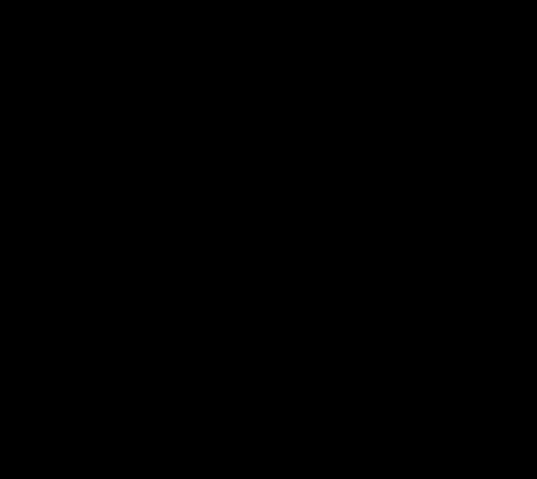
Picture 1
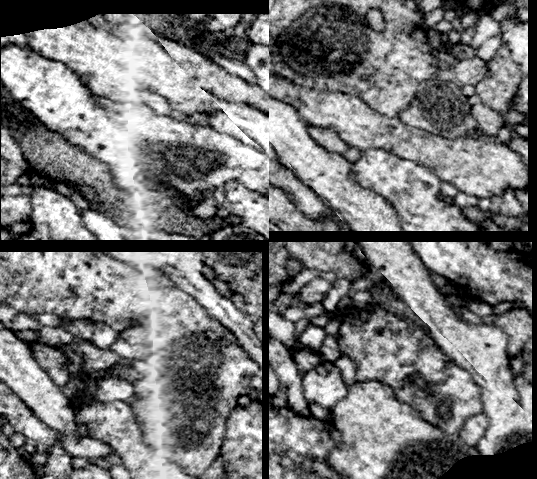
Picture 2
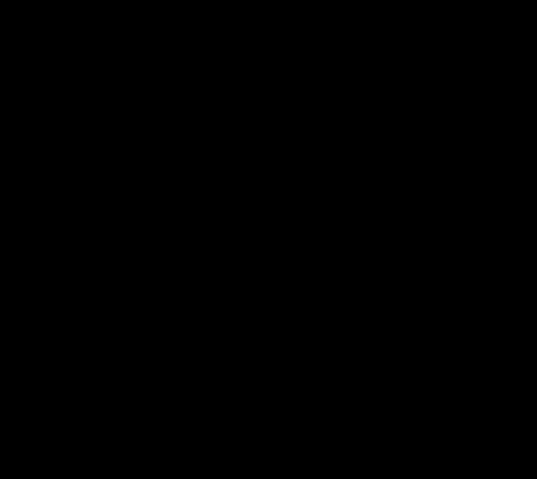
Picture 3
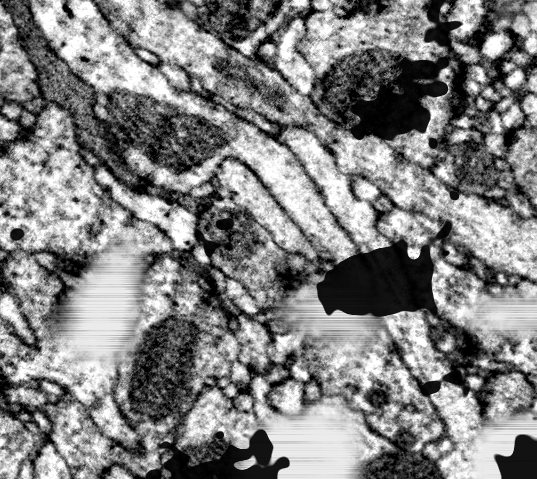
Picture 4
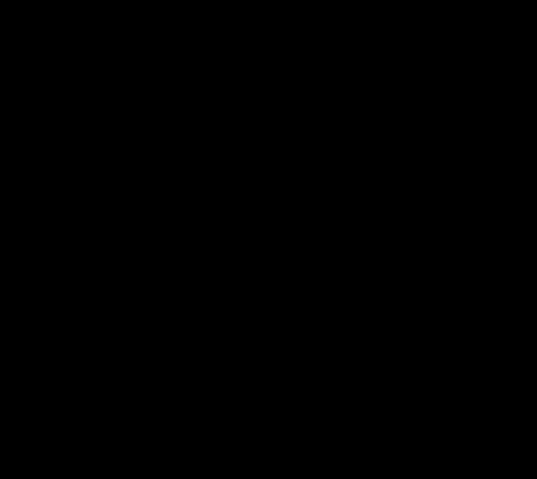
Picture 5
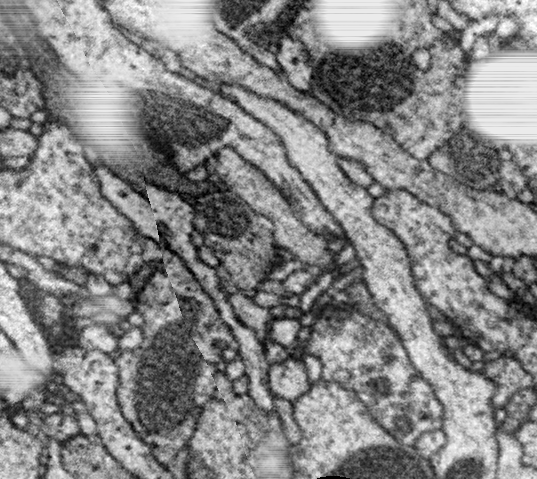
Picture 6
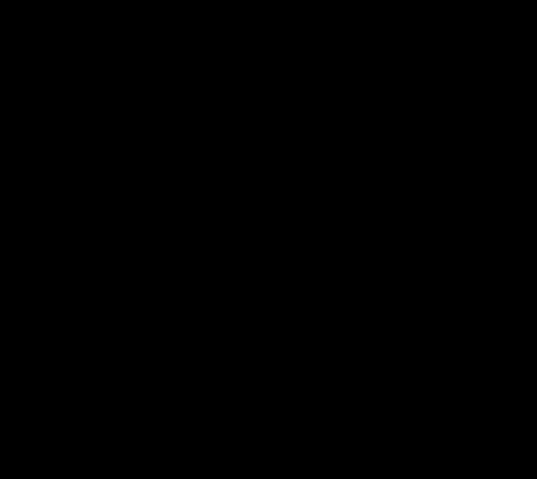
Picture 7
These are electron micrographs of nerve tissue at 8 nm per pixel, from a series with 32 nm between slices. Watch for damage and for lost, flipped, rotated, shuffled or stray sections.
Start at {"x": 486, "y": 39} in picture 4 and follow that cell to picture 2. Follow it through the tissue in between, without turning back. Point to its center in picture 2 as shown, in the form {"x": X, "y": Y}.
{"x": 433, "y": 1}

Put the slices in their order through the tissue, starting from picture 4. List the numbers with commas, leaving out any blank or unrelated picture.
4, 6, 2

